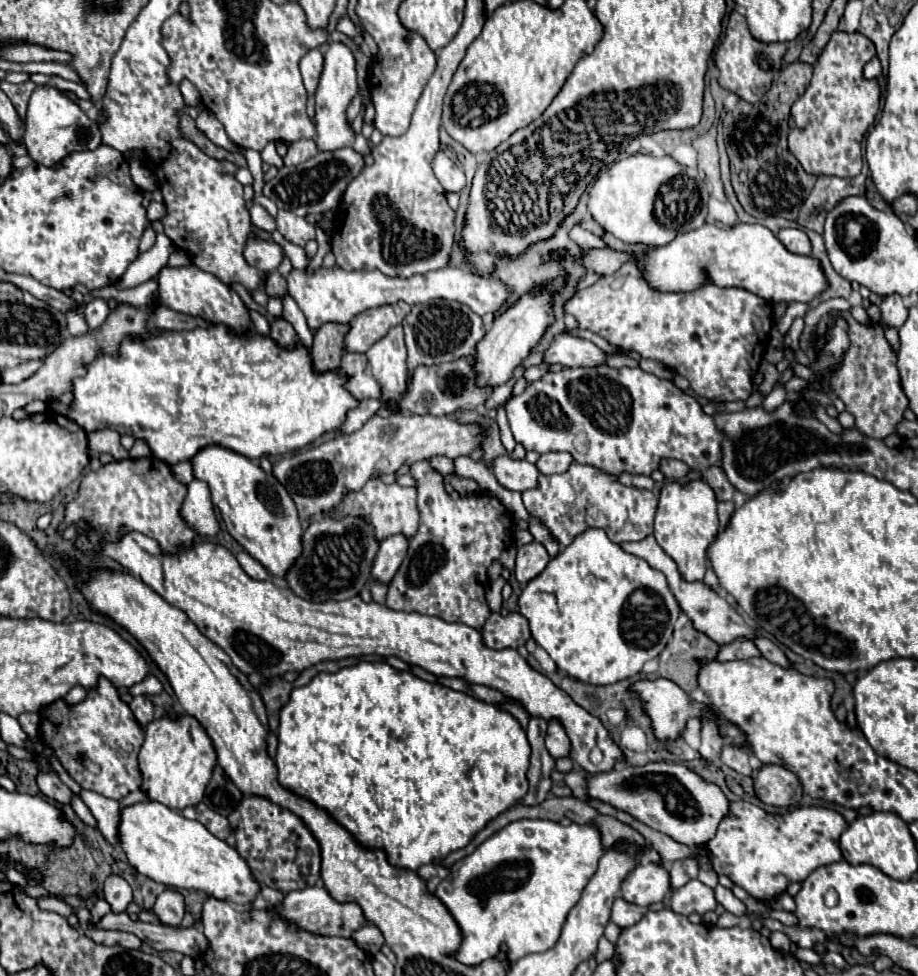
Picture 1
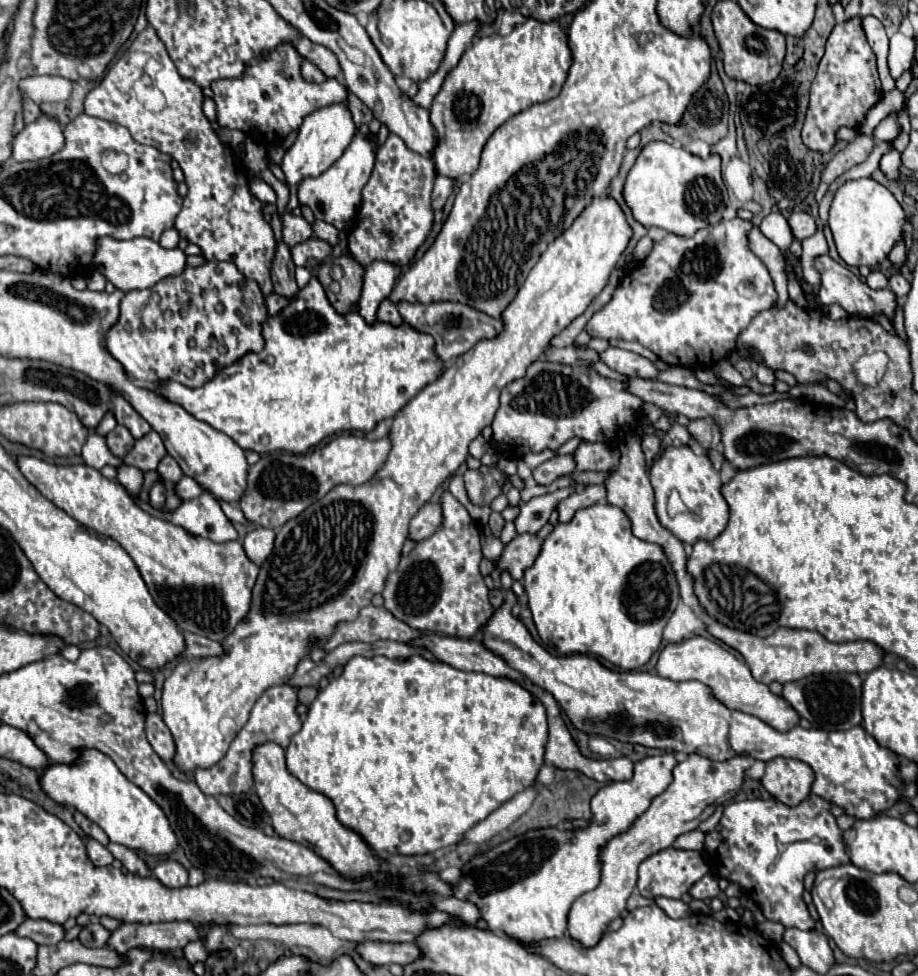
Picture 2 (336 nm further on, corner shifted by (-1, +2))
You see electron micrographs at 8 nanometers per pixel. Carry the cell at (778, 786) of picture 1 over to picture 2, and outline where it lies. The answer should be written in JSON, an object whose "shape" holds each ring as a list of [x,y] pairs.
{"shape":[[[775,757],[767,763],[761,779],[763,787],[785,805],[799,805],[811,793],[813,769],[797,759]]]}

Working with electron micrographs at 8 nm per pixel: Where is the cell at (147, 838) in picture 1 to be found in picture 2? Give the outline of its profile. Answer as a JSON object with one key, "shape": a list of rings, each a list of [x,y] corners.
{"shape":[[[81,749],[71,763],[49,763],[39,777],[41,789],[59,805],[77,809],[97,823],[113,843],[129,849],[143,849],[149,855],[171,855],[177,849],[177,837],[169,827],[161,807],[133,785],[115,763],[97,749]]]}

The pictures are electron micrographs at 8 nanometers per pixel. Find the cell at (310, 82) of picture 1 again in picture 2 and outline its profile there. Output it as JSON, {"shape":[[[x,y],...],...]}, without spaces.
{"shape":[[[303,61],[303,65],[301,65],[301,75],[303,75],[303,79],[305,81],[311,81],[311,83],[323,83],[327,77],[313,65],[313,63],[309,63],[309,61]]]}

